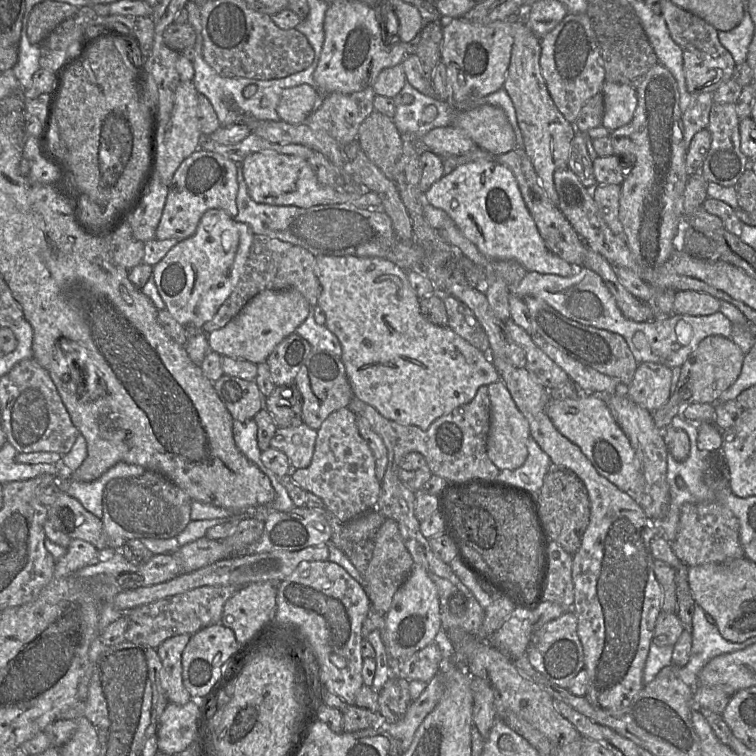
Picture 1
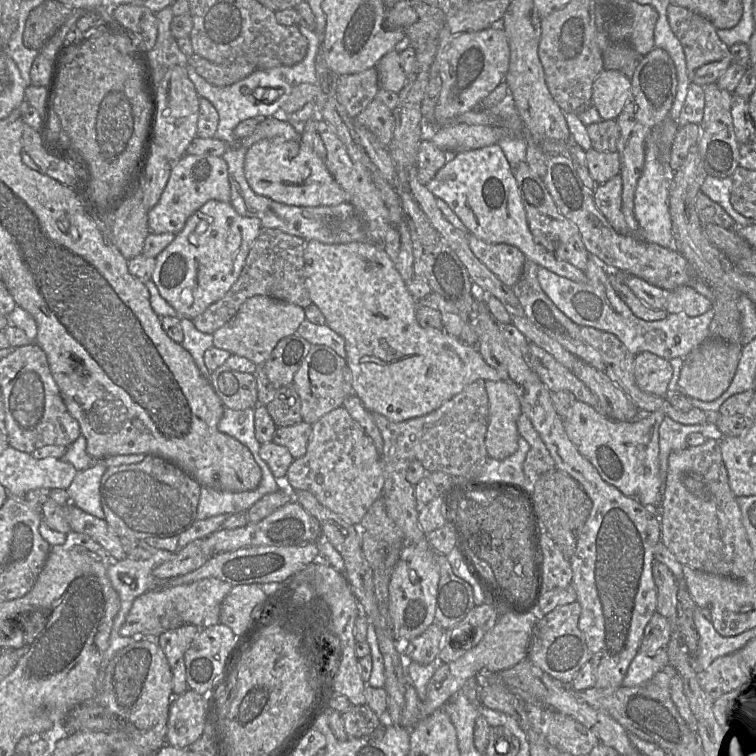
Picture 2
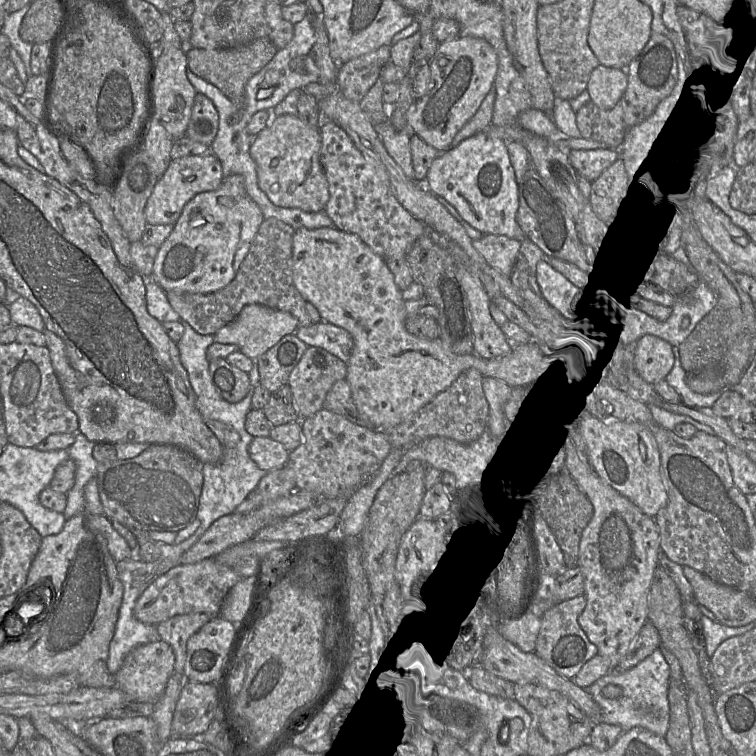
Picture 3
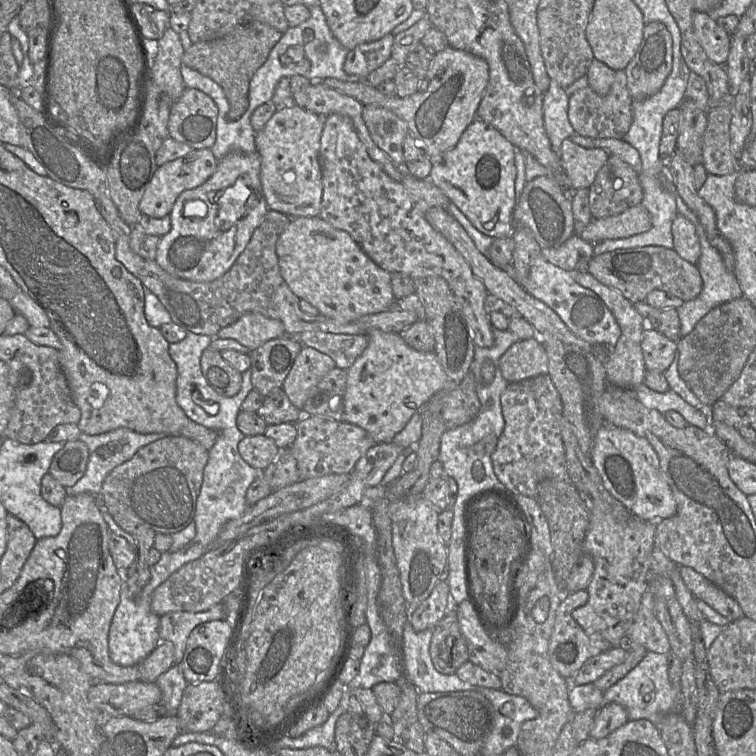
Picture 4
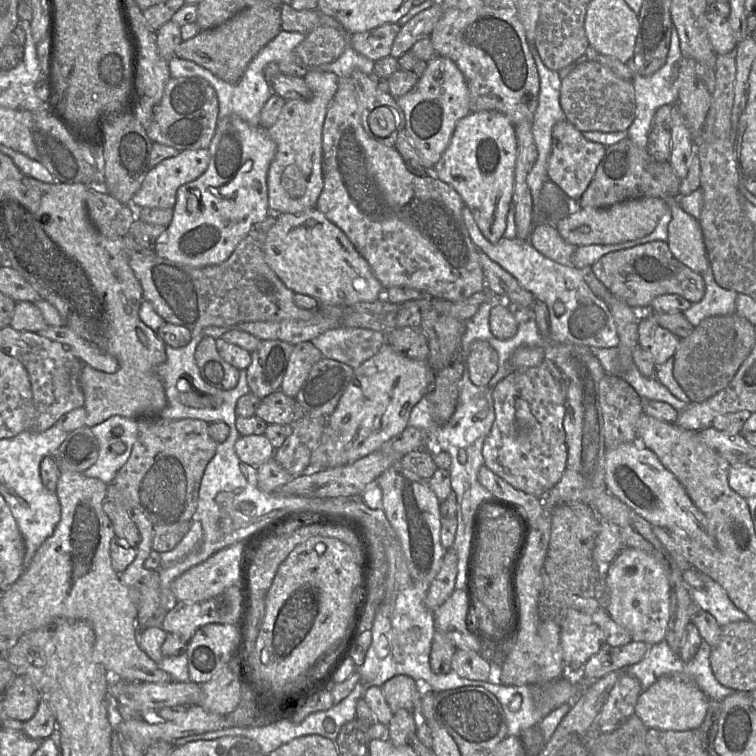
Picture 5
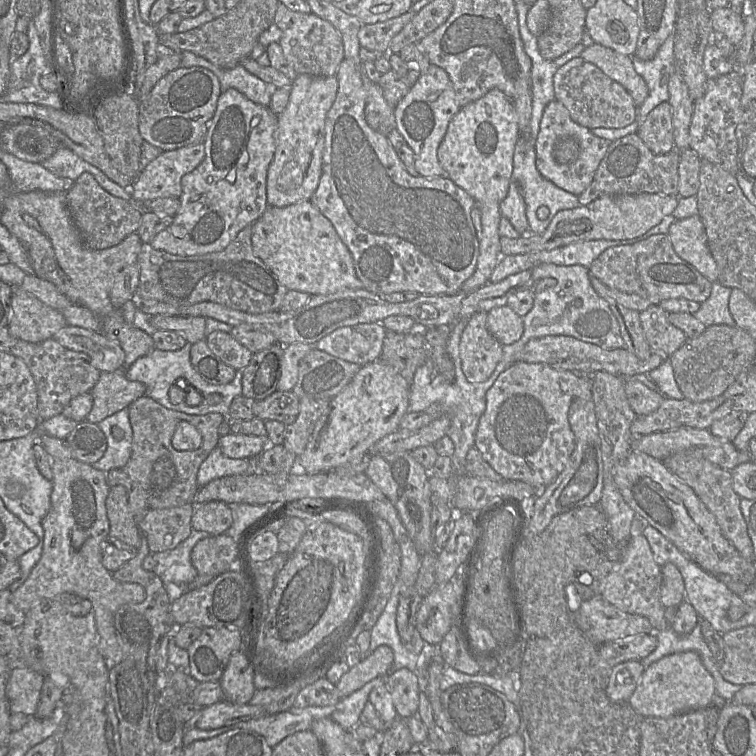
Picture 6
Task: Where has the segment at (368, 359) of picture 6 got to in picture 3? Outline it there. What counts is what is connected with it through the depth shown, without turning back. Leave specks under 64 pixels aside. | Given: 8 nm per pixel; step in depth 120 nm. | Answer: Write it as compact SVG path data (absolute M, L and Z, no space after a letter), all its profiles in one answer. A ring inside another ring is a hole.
M321 321L300 326L295 334L307 346L321 347L346 364L350 359L354 342L351 334L344 328Z

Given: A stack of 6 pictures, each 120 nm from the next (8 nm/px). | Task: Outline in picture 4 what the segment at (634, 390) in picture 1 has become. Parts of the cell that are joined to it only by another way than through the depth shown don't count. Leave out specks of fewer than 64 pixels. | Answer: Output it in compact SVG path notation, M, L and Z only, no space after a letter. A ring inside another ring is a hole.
M648 326L643 330L641 347L646 370L664 373L673 362L677 341Z

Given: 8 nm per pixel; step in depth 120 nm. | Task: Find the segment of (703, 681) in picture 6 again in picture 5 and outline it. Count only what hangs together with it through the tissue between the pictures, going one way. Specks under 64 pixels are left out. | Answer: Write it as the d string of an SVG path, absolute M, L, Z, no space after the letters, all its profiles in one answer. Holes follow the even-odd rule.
M663 676L640 694L635 714L650 729L664 731L698 730L705 719L710 699L692 681L679 676Z

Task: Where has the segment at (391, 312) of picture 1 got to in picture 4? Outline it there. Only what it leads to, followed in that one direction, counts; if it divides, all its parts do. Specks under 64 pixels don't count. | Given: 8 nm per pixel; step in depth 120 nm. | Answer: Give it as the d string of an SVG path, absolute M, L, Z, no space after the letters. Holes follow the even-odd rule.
M320 216L292 218L279 236L276 253L281 276L290 290L299 298L310 302L319 313L347 323L358 318L383 312L395 301L391 288L391 274L375 264L346 231L337 229ZM374 328L367 335L366 349L347 369L344 421L363 428L376 444L391 442L413 414L425 405L434 394L442 390L447 376L434 352L420 352L411 348L399 333L388 333ZM536 334L513 344L500 358L499 367L509 383L548 374L548 357L541 338Z

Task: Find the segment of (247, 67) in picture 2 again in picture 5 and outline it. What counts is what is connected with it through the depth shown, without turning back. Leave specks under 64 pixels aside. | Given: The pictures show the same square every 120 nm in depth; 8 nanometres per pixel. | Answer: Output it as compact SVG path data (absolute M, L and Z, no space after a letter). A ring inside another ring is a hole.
M259 2L243 9L223 24L182 41L174 55L198 64L227 83L236 84L260 50L279 34L281 24L281 6Z

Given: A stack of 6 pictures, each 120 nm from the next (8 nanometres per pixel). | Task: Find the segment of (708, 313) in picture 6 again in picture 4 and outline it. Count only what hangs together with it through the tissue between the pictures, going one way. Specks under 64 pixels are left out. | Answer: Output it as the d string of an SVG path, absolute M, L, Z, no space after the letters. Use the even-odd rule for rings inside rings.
M677 193L675 194L675 197L678 214L686 217L695 226L701 246L701 255L697 264L695 265L697 266L702 278L702 290L696 298L685 301L683 305L677 308L677 313L680 320L680 335L681 337L685 337L692 332L699 320L702 319L711 309L725 302L743 297L744 294L734 275L734 272L726 268L721 255L709 242L706 232L698 217L689 209L689 207Z

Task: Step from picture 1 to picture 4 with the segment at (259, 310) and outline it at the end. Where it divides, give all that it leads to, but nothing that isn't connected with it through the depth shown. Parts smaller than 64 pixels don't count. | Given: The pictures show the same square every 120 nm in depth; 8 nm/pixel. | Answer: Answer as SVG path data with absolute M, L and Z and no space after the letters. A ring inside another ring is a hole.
M251 312L219 330L216 337L234 339L250 350L254 350L265 342L285 334L285 327L281 321Z

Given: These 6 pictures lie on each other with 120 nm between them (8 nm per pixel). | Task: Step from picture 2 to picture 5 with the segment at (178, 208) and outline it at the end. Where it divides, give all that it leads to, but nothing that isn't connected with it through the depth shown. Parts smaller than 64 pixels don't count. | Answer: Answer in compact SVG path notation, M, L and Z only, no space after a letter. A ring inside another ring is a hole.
M208 149L183 150L163 160L150 168L133 203L140 208L173 208L178 188L201 176L209 162Z

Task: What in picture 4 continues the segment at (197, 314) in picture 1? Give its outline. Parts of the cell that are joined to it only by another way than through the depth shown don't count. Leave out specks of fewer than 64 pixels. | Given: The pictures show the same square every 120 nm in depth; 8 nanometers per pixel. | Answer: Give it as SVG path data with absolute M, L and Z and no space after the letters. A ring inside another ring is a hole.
M231 151L218 161L215 172L202 185L184 190L170 212L171 229L160 238L155 261L169 274L193 282L210 282L224 275L249 243L269 208L260 180L261 159L258 152Z

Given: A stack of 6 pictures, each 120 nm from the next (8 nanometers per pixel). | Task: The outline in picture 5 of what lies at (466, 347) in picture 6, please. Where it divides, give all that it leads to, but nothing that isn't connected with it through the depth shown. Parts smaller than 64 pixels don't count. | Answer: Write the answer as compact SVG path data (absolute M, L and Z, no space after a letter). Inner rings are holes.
M475 340L467 358L467 369L476 386L486 386L498 369L498 353L487 342Z

